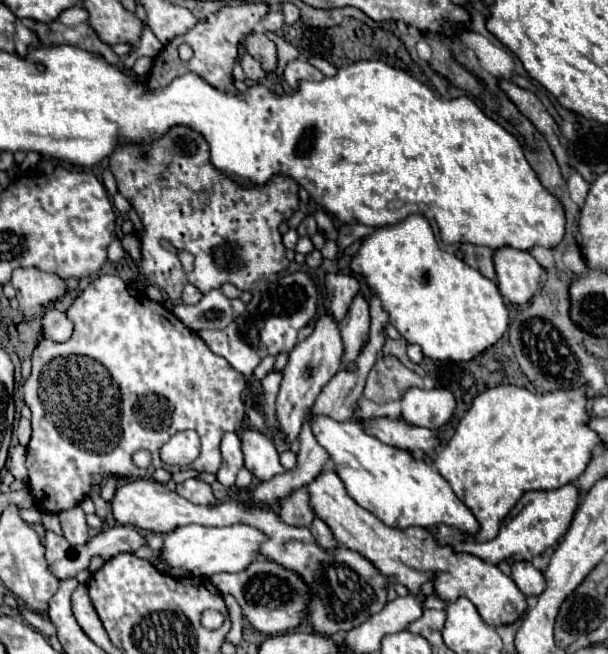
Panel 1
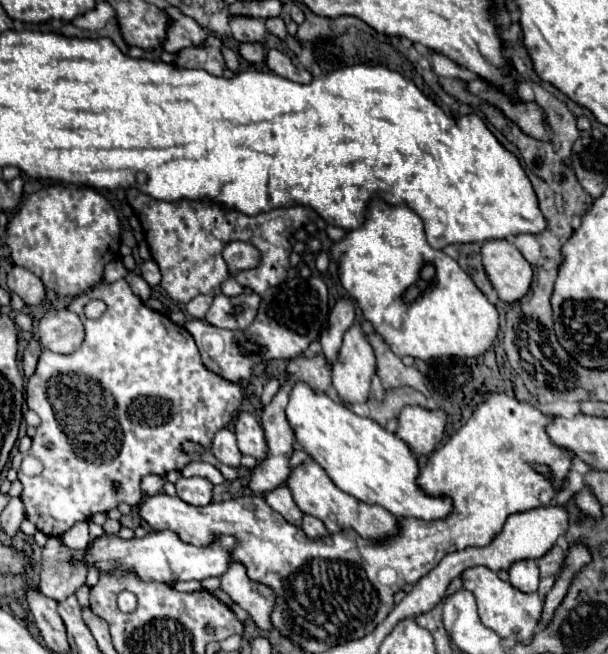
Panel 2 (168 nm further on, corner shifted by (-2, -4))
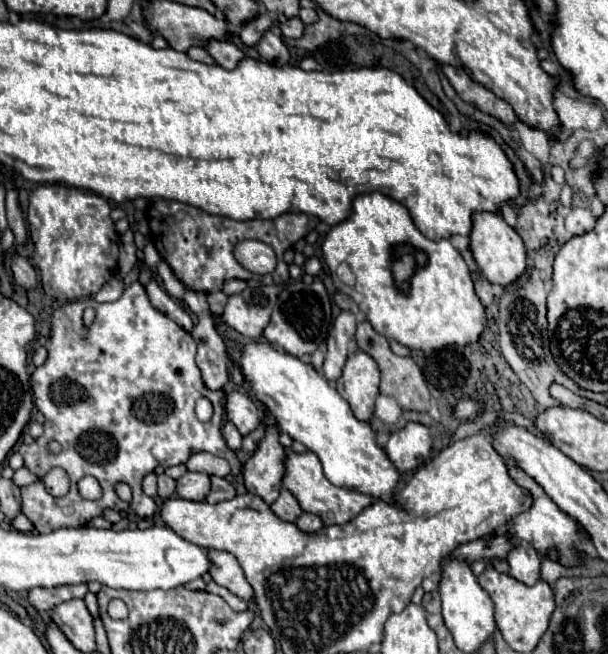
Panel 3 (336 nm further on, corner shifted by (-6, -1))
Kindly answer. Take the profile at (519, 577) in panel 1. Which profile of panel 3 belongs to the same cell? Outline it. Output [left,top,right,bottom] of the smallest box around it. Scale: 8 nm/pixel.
[508,543,540,585]

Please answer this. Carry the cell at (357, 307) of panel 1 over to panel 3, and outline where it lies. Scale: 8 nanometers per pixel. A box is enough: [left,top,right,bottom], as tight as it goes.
[336,349,380,421]

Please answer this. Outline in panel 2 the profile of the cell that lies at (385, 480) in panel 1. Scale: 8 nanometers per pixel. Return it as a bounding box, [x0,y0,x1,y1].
[288,382,452,520]

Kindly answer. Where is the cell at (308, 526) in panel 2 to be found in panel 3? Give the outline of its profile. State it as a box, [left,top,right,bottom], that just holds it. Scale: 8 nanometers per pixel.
[296,513,324,533]

